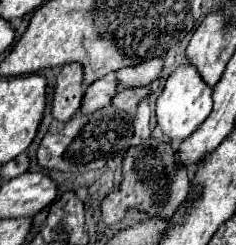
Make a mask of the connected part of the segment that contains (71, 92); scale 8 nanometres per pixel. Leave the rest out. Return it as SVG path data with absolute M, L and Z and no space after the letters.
M70 63L60 69L54 85L52 99L52 117L56 121L68 121L82 103L86 85L82 83L82 65Z

